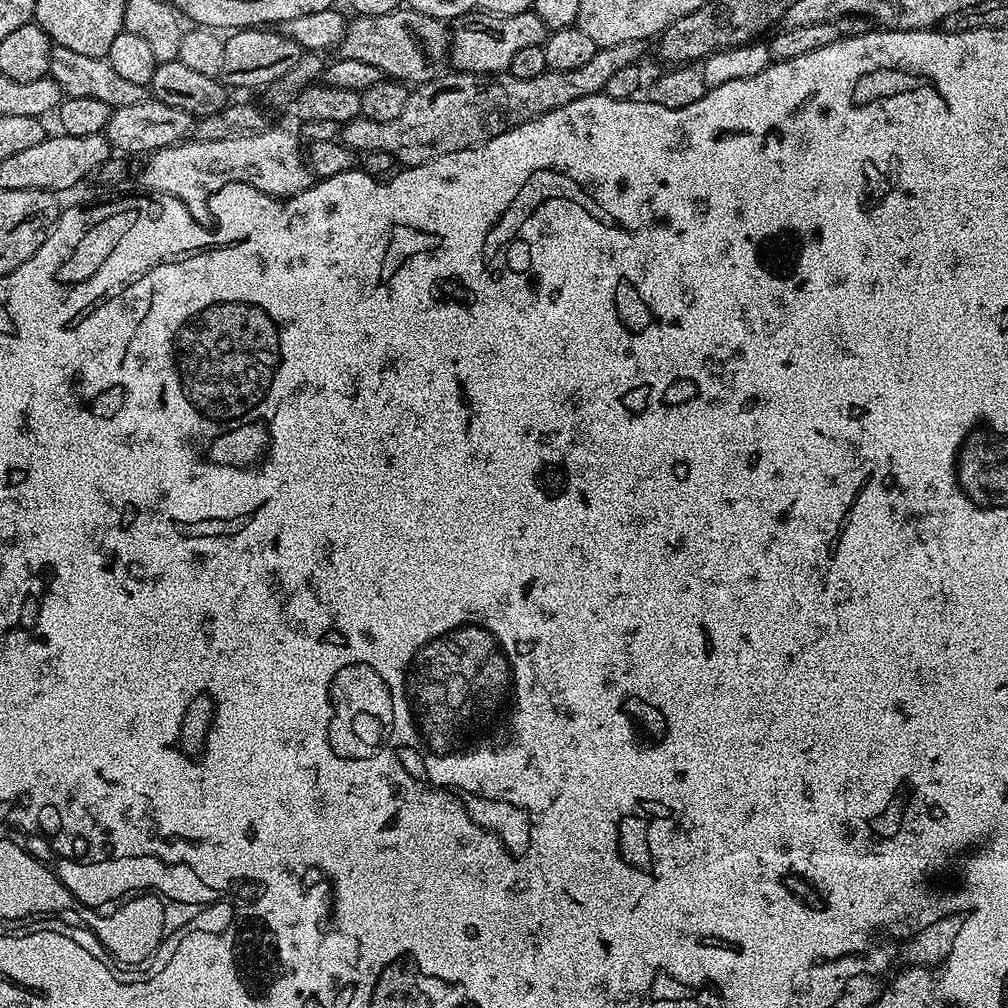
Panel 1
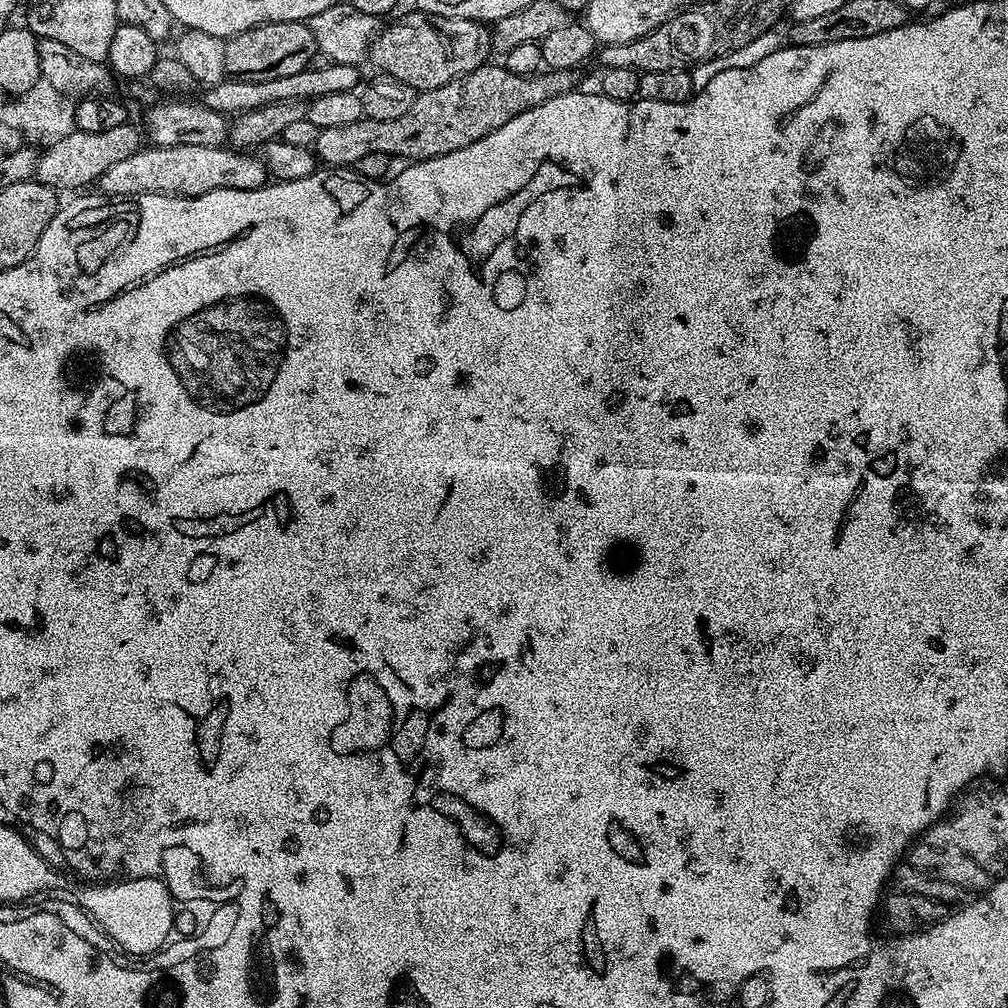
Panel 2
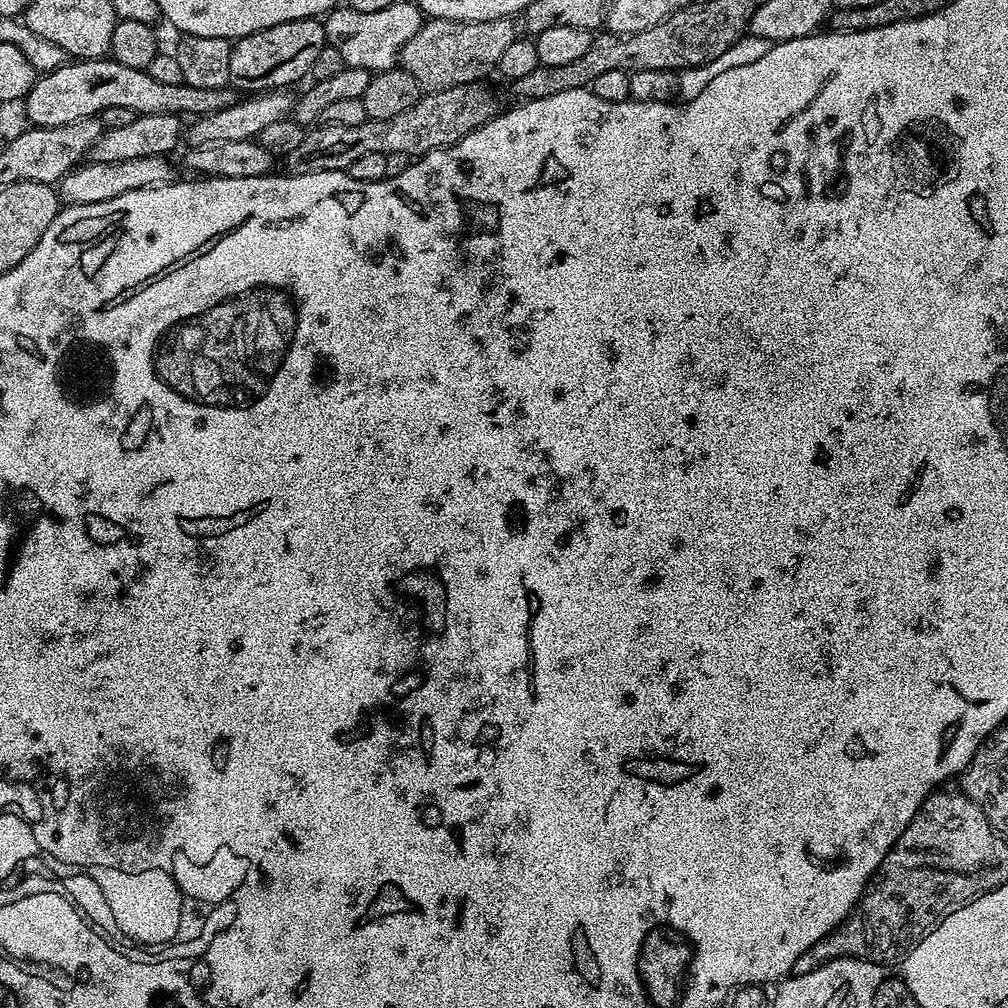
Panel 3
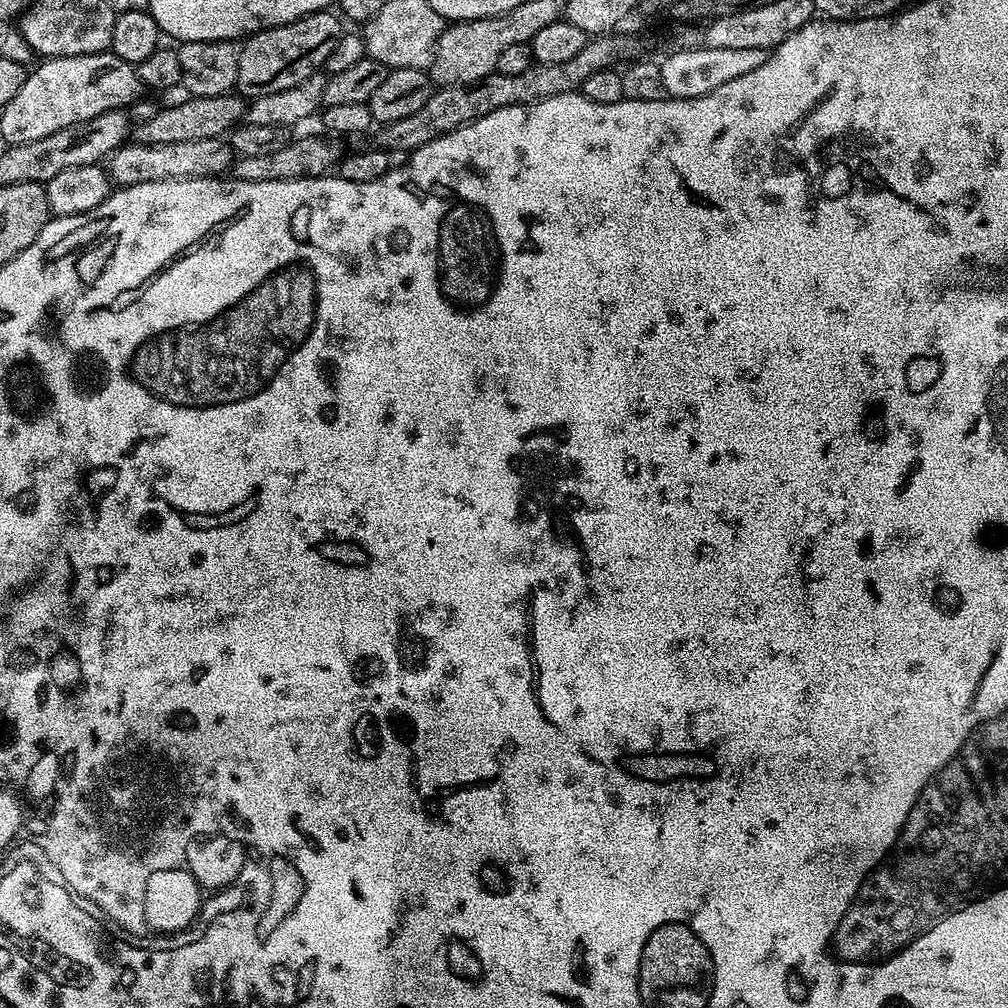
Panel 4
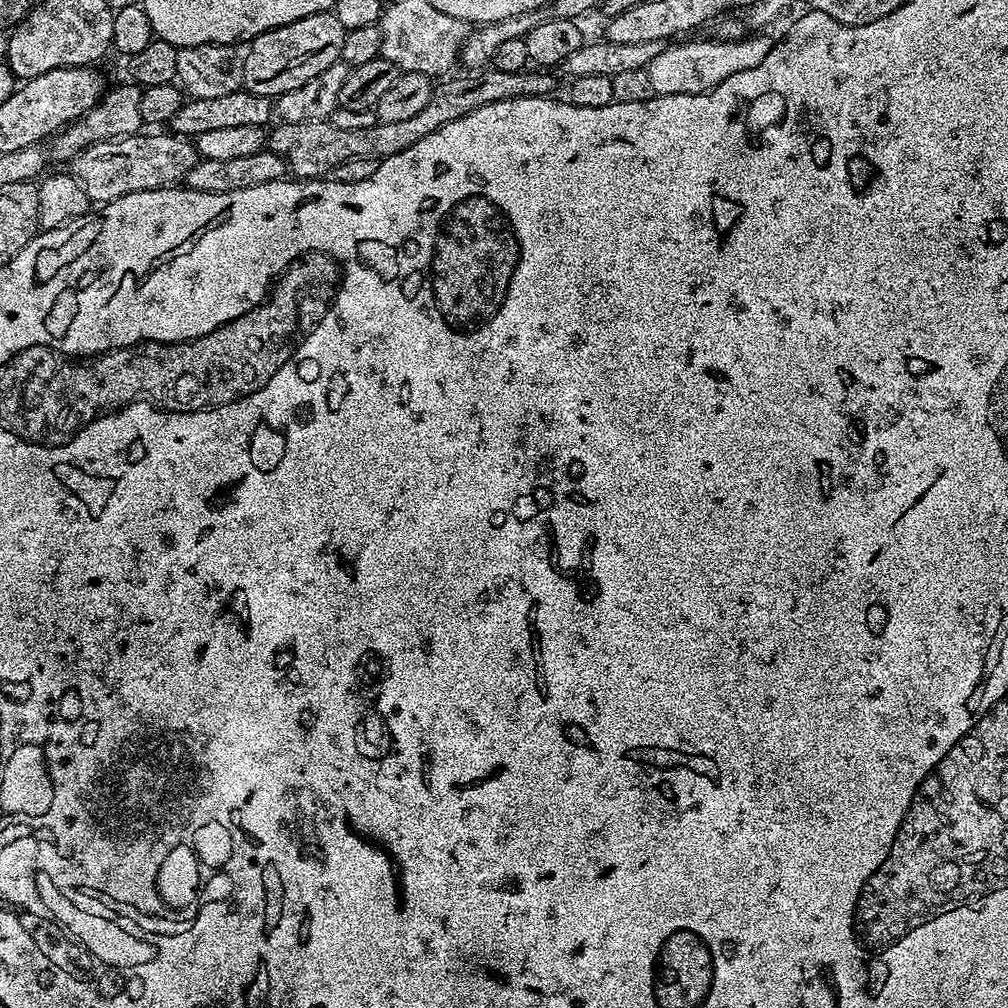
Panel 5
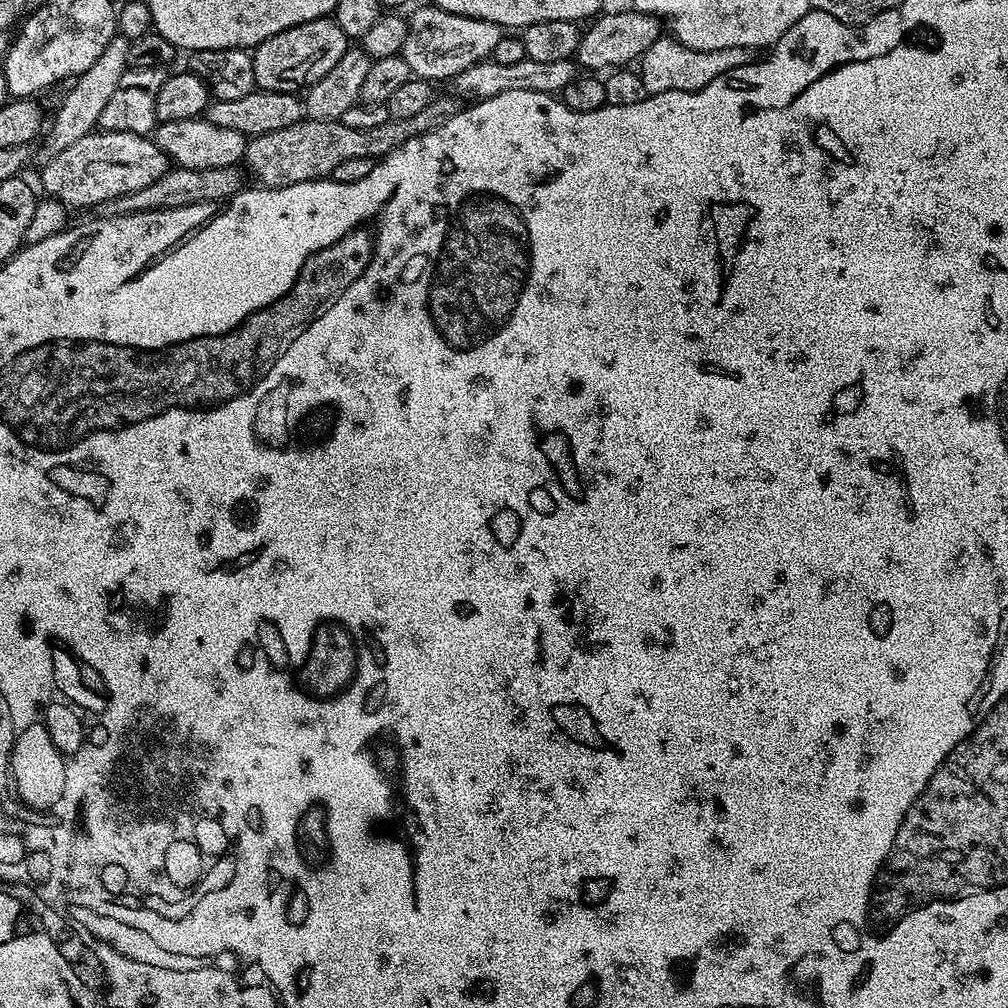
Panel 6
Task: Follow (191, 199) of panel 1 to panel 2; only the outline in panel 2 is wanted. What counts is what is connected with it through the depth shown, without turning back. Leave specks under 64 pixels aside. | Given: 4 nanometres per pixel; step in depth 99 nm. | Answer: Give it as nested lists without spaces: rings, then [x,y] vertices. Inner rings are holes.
[[[142,146],[130,154],[130,158],[110,166],[110,170],[100,176],[98,188],[108,198],[137,196],[143,192],[162,192],[165,196],[201,196],[215,188],[263,188],[269,180],[268,170],[259,155],[231,146]]]

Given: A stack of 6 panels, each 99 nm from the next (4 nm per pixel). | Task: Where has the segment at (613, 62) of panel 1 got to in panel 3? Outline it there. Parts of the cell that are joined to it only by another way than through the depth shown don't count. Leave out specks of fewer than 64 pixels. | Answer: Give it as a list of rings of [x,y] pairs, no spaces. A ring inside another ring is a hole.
[[[477,82],[424,94],[414,106],[410,106],[410,110],[394,118],[367,119],[358,122],[358,126],[330,126],[321,123],[305,131],[302,143],[283,157],[282,164],[288,167],[285,169],[291,175],[301,176],[311,172],[345,171],[350,162],[366,154],[382,154],[389,158],[400,155],[419,158],[436,148],[449,148],[498,115],[496,96],[488,86],[487,83]]]

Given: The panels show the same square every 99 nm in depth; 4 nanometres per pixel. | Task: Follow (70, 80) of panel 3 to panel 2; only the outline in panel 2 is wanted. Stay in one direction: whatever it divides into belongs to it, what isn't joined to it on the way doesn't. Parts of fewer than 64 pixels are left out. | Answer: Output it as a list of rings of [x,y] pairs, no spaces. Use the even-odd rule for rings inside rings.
[[[331,64],[322,70],[306,67],[298,70],[298,74],[290,74],[286,78],[270,78],[270,82],[246,82],[225,78],[217,84],[209,84],[203,89],[202,102],[210,110],[218,110],[218,114],[235,118],[241,112],[258,110],[262,106],[270,106],[270,102],[286,102],[287,100],[303,100],[322,98],[322,94],[342,94],[355,92],[360,80],[361,69],[354,64]]]

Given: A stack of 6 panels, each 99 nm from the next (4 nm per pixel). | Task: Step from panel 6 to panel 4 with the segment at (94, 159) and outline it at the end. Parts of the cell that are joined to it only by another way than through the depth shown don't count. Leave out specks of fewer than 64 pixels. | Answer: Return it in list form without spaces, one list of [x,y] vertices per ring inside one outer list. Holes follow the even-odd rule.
[[[202,138],[198,142],[173,142],[167,146],[150,146],[125,142],[107,157],[106,171],[113,185],[129,188],[142,182],[163,180],[193,180],[194,178],[220,178],[234,163],[232,147],[223,139]]]

